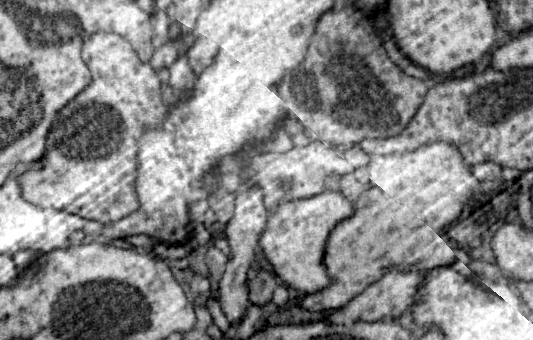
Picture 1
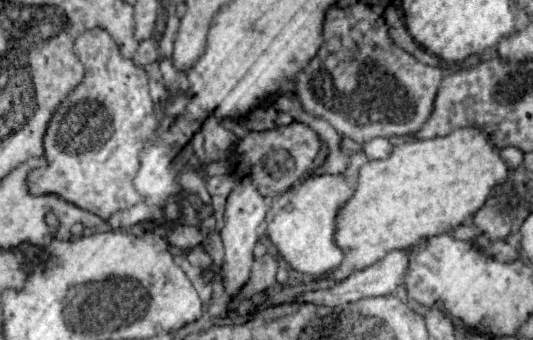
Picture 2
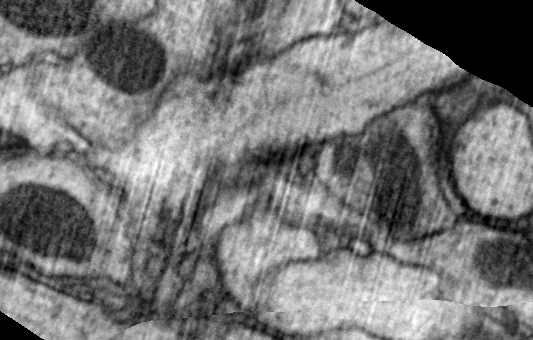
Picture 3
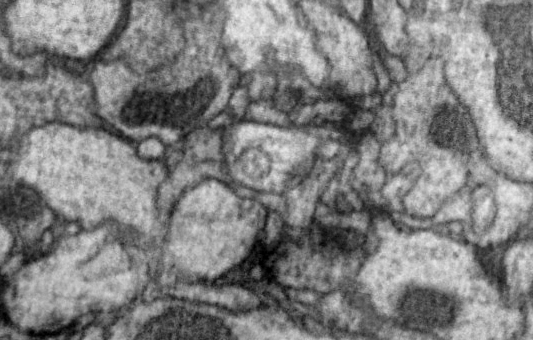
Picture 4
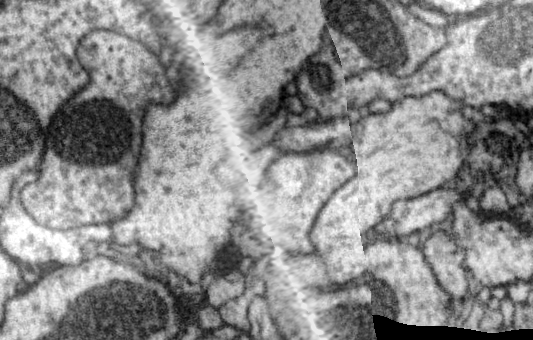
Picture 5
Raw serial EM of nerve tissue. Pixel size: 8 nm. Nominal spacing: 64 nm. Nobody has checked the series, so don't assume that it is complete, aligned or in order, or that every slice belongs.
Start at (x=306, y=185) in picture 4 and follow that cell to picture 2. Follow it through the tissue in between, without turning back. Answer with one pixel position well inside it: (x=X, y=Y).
(x=246, y=210)

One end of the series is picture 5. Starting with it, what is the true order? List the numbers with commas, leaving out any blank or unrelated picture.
5, 3, 1, 2, 4

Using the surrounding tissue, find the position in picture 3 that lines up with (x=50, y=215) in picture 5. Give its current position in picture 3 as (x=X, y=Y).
(x=45, y=100)

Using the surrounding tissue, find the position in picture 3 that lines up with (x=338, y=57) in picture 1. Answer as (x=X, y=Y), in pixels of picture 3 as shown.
(x=394, y=148)

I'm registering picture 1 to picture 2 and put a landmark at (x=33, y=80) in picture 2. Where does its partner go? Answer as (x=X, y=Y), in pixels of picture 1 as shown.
(x=43, y=83)

